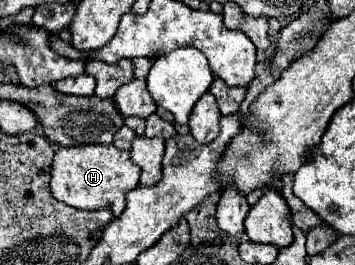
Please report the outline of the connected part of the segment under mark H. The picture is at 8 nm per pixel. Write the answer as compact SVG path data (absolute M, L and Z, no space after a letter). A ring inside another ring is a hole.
M85 144L85 146L59 146L51 164L51 194L79 210L113 208L119 216L125 210L125 194L139 184L141 168L133 164L127 150L119 150L115 144Z

